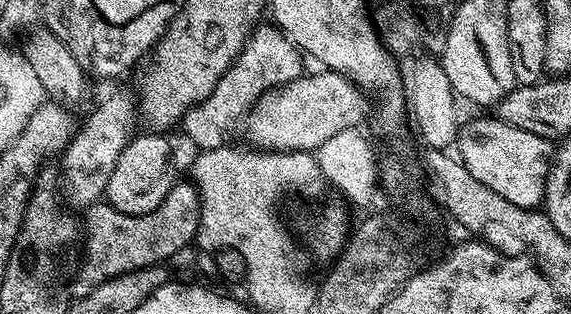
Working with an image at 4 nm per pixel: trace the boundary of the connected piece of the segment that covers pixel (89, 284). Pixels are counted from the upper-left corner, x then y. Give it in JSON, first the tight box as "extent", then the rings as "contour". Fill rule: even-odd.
{"extent":[70,181,200,297],"contour":[[[176,181],[173,182],[170,193],[166,193],[162,205],[158,205],[158,209],[150,213],[141,215],[122,213],[107,201],[101,201],[83,208],[82,219],[82,235],[85,243],[84,247],[82,243],[78,274],[70,283],[70,291],[72,287],[73,296],[76,297],[90,293],[98,285],[122,273],[167,264],[169,262],[167,259],[174,258],[187,243],[191,244],[195,240],[200,220],[200,194],[196,191],[195,183]]]}

